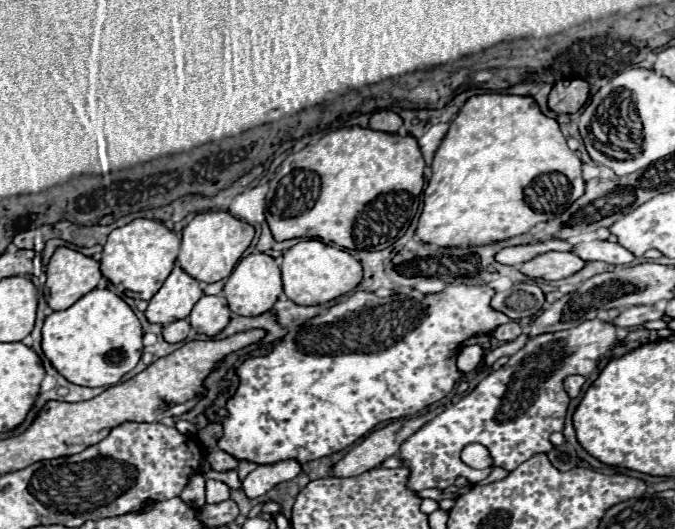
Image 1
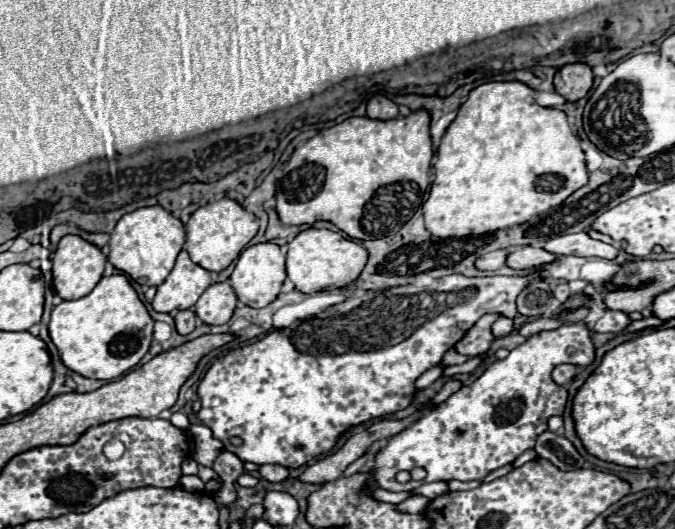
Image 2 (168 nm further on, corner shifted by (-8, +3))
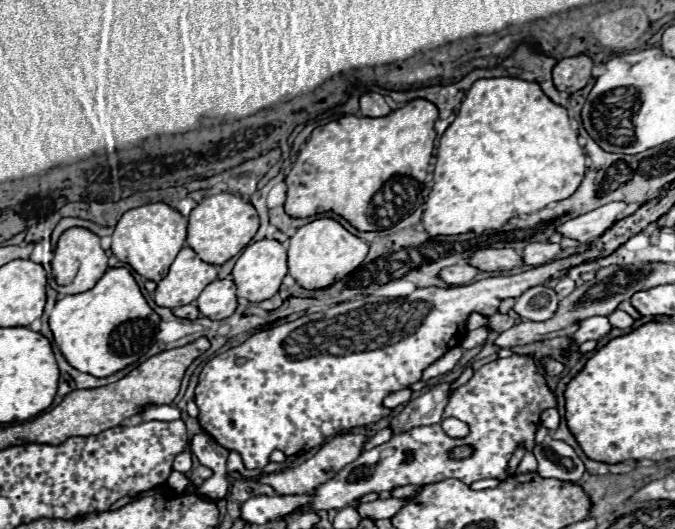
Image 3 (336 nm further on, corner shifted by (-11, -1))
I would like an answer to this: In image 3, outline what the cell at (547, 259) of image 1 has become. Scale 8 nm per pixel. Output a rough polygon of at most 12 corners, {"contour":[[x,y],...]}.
{"contour":[[484,248],[472,264],[486,272],[510,272],[524,266],[514,248]]}

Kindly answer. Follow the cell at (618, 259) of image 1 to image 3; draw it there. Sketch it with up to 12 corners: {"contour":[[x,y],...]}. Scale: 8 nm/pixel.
{"contour":[[528,244],[522,256],[528,266],[542,266],[562,252],[560,244]]}

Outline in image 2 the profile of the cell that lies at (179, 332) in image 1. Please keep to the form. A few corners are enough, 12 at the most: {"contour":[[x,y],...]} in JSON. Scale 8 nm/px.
{"contour":[[191,308],[177,310],[175,328],[189,334],[197,326],[197,316]]}

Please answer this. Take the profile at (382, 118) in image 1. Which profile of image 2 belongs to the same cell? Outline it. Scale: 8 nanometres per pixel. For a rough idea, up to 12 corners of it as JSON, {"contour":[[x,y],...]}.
{"contour":[[381,94],[367,102],[367,116],[391,120],[399,116],[397,104]]}

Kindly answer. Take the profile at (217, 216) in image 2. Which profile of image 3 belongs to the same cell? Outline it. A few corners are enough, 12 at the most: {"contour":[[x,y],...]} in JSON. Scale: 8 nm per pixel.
{"contour":[[222,192],[188,216],[186,244],[222,266],[256,236],[250,202]]}

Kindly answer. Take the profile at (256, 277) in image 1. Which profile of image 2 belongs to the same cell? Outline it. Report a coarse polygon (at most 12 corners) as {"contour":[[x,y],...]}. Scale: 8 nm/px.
{"contour":[[273,242],[247,246],[229,276],[237,298],[263,308],[287,274]]}

